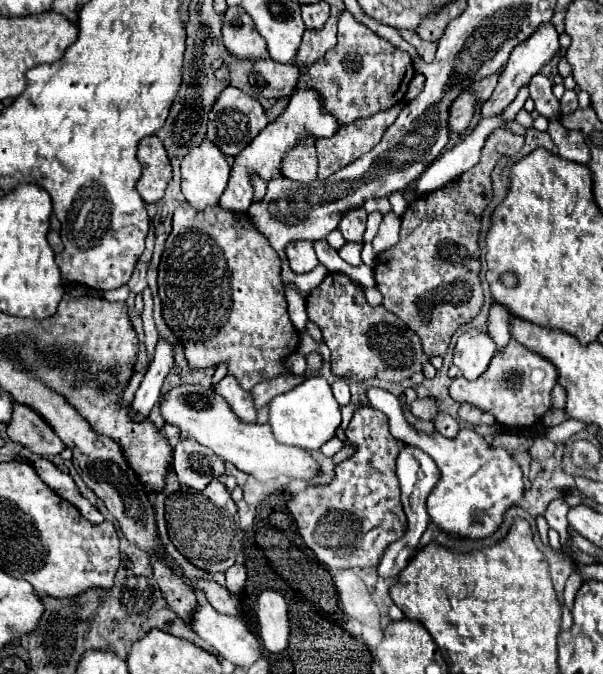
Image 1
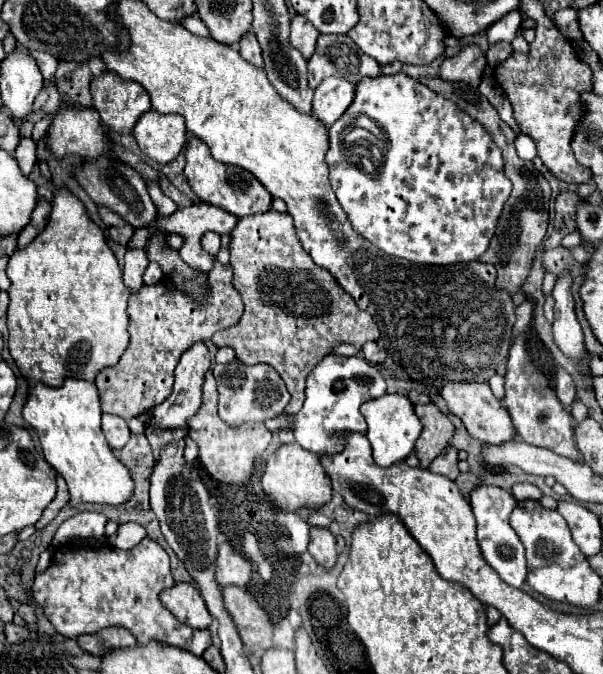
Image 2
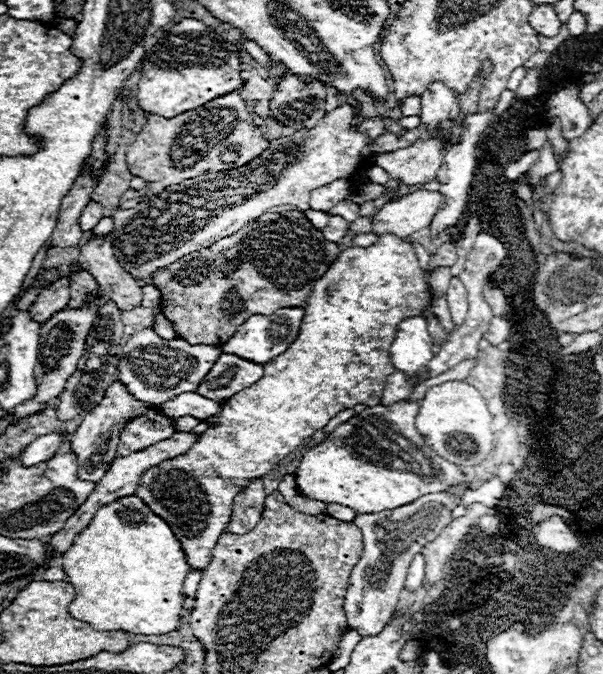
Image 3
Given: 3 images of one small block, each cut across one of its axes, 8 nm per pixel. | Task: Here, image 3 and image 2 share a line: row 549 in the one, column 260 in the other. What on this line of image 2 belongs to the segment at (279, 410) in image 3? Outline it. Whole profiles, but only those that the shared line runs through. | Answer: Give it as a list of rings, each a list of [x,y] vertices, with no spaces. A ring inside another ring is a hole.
[[[198,138],[188,140],[188,146],[186,146],[186,170],[184,172],[186,172],[190,188],[200,198],[200,202],[222,208],[222,210],[226,210],[226,212],[230,212],[230,214],[234,214],[238,218],[268,212],[270,206],[272,206],[270,192],[260,184],[260,180],[256,180],[252,176],[252,172],[248,172],[244,168],[238,168],[238,166],[226,166],[226,164],[216,162],[212,158],[208,146],[204,142],[200,142]]]

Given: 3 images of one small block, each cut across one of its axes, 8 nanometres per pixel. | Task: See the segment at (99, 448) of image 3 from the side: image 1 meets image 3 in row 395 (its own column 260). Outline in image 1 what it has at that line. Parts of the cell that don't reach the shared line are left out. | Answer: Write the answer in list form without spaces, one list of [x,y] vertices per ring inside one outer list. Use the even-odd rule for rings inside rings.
[[[226,86],[220,98],[214,102],[210,114],[208,114],[208,140],[212,140],[222,154],[236,156],[242,148],[246,148],[252,138],[268,124],[268,118],[260,106],[258,100],[244,94],[236,86]]]

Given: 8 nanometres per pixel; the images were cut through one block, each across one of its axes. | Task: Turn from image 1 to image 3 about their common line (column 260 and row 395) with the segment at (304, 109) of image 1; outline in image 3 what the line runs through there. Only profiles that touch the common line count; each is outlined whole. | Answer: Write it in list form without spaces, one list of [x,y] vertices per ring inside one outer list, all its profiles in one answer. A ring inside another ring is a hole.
[[[144,328],[132,334],[126,346],[122,348],[116,378],[136,400],[158,406],[184,392],[194,392],[196,384],[204,380],[204,376],[210,372],[212,364],[218,360],[220,354],[222,352],[218,346],[190,344],[182,338],[162,340],[152,328]]]

